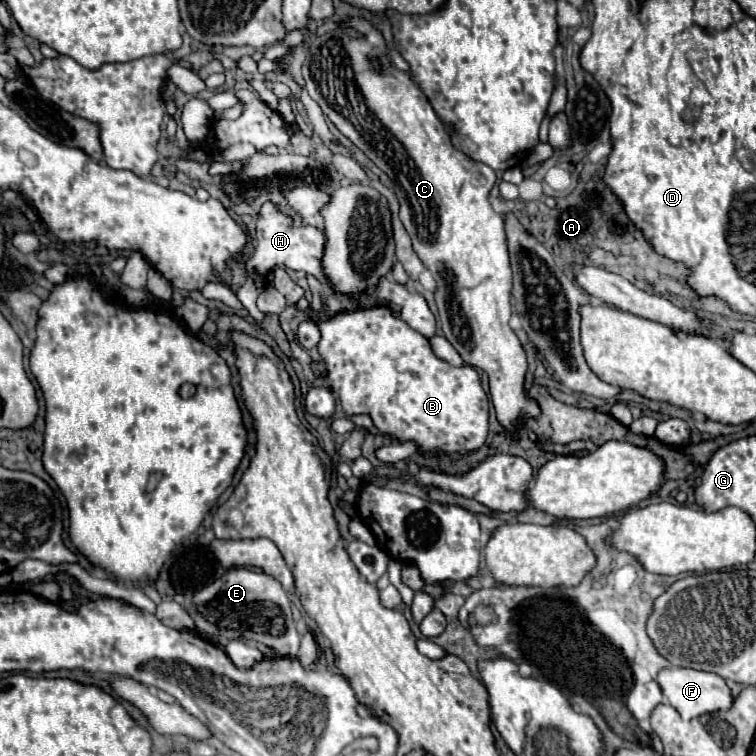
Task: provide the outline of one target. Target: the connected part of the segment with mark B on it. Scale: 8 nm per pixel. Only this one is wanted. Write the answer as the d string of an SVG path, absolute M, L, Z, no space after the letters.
M381 305L337 313L335 317L321 321L319 331L321 341L317 343L317 349L327 365L331 389L337 393L341 407L349 417L367 413L381 435L397 441L417 441L425 453L433 453L437 447L445 453L461 453L485 443L489 429L489 399L477 371L471 365L453 367L439 359L433 353L429 339L397 319L387 307Z

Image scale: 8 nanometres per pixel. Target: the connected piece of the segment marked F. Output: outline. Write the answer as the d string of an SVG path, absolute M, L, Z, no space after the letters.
M671 667L671 669L661 669L657 673L657 683L663 691L663 697L669 701L669 705L673 705L679 711L681 719L685 719L685 721L699 717L703 713L729 709L733 703L733 695L731 695L727 683L715 673L705 673L705 671L685 669L685 667Z

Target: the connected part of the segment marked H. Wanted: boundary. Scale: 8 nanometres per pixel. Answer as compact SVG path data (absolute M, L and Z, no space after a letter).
M267 201L267 203L263 203L263 207L259 211L255 237L257 237L257 249L255 249L253 257L245 263L247 275L253 273L263 275L263 273L267 273L275 267L287 267L287 269L301 269L305 273L311 273L319 281L325 281L325 285L329 285L323 271L321 271L325 235L319 233L319 229L315 229L311 225L295 223L293 217L285 215L283 211L279 211L279 207L275 203Z

